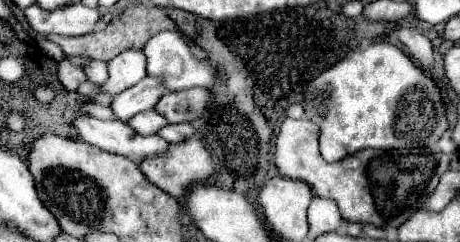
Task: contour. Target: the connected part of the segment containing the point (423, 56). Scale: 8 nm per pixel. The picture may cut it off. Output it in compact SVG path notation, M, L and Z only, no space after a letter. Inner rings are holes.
M398 28L400 36L404 38L402 44L408 48L408 52L414 56L414 60L424 68L430 70L434 66L434 56L432 56L432 42L420 32L412 28Z

